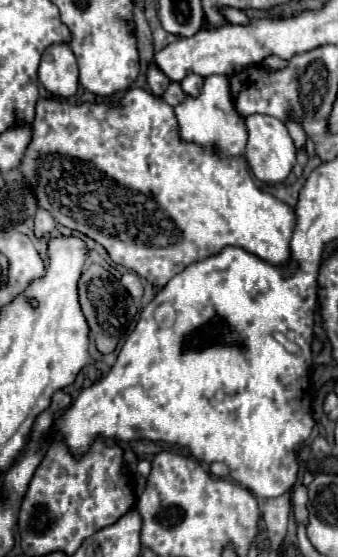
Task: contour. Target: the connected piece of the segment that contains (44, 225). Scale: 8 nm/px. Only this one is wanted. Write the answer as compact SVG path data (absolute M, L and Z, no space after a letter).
M38 208L34 222L36 222L36 226L34 226L36 236L46 236L46 234L50 234L50 232L54 230L54 226L56 226L54 218L52 218L46 210L42 210L42 208Z

